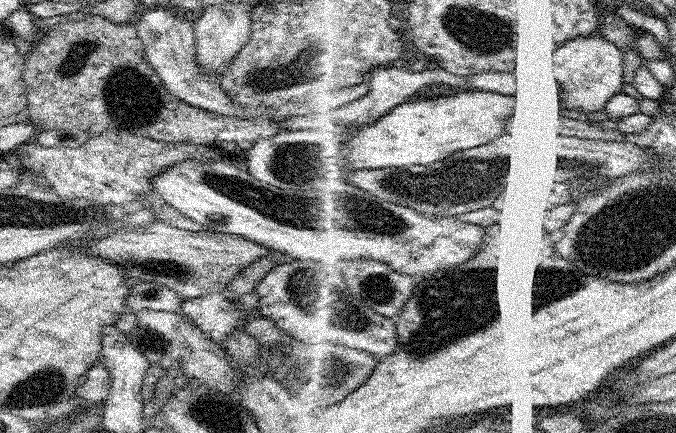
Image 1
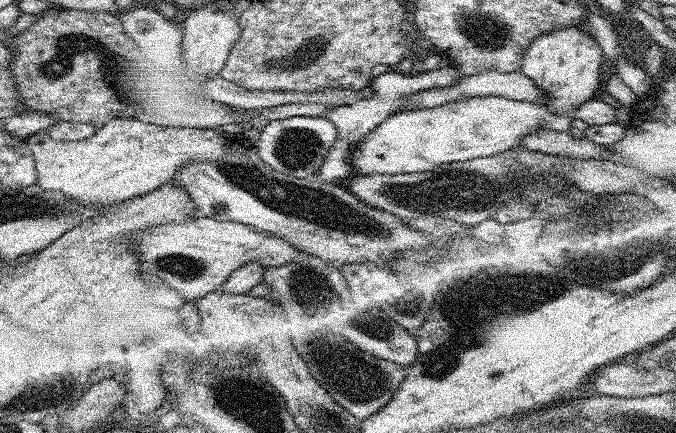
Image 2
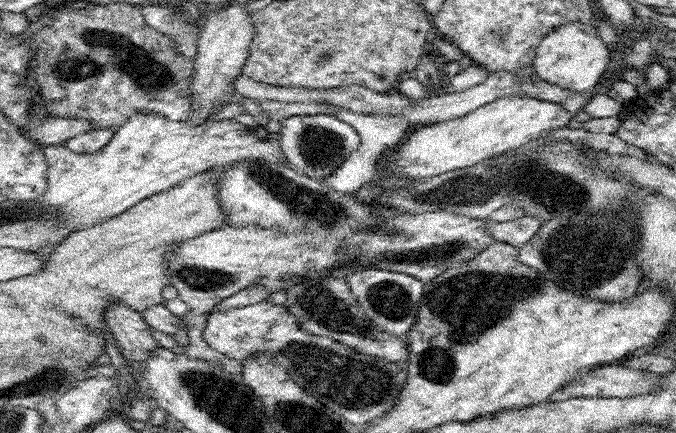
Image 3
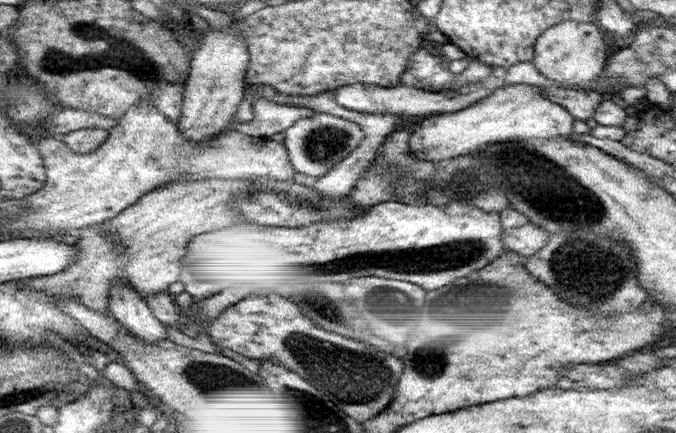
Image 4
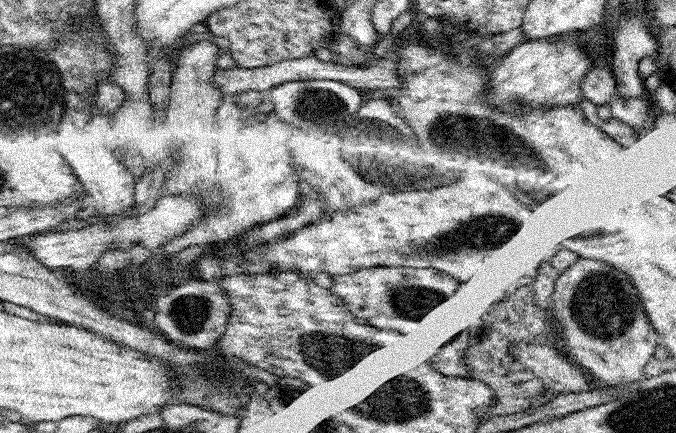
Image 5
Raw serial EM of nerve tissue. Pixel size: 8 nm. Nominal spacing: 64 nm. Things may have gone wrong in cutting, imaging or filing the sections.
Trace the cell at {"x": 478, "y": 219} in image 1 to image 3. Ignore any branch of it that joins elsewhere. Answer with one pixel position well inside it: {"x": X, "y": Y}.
{"x": 518, "y": 233}

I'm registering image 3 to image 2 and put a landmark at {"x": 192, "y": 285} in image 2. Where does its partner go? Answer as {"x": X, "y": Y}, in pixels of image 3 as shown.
{"x": 200, "y": 293}

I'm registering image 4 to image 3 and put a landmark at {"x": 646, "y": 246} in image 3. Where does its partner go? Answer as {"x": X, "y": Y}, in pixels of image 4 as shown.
{"x": 657, "y": 251}

